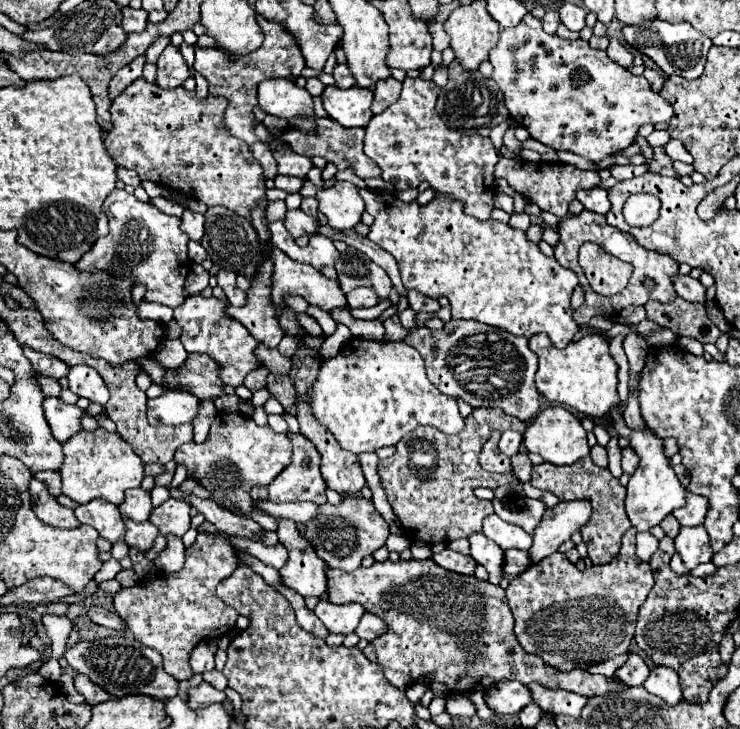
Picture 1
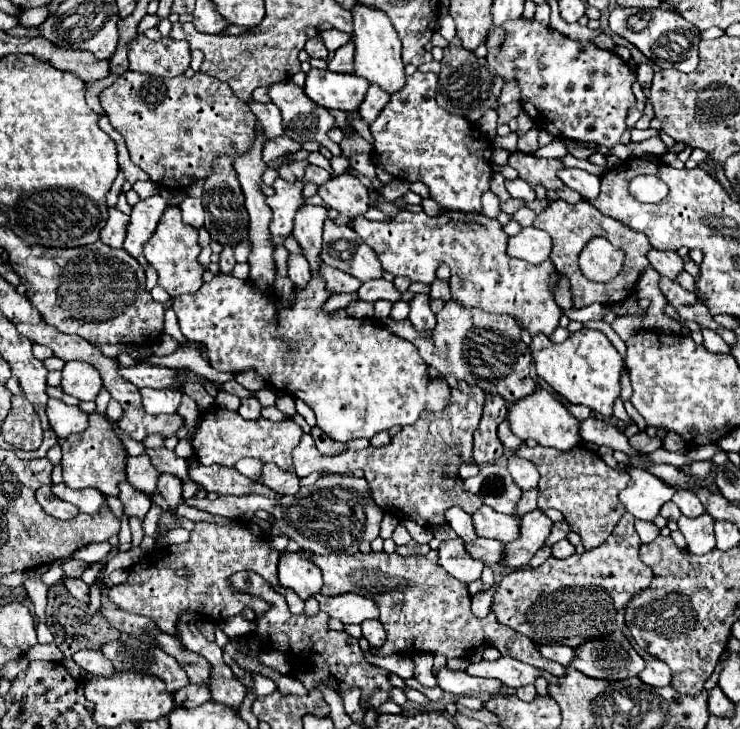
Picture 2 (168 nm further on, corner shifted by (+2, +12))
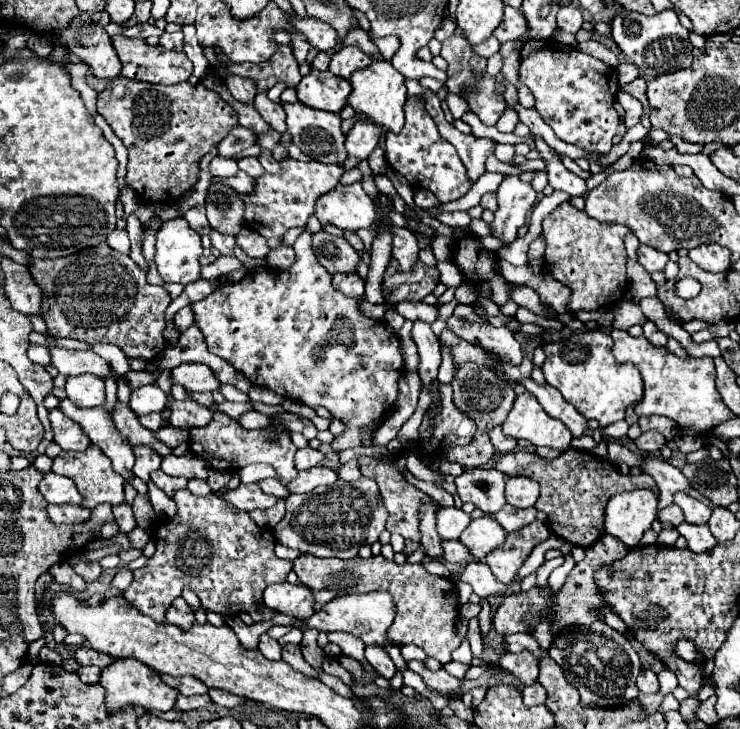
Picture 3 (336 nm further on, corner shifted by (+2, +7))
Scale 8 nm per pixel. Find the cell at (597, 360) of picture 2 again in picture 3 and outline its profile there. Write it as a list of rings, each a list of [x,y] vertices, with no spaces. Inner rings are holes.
[[[603,331],[573,333],[565,341],[543,345],[543,375],[547,383],[553,385],[581,415],[597,419],[603,427],[621,421],[625,417],[625,409],[635,405],[643,395],[643,381],[637,373],[637,367],[629,363],[617,363],[611,347],[613,339]]]

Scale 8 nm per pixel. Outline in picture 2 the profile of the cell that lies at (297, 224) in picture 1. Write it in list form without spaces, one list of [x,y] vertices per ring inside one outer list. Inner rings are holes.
[[[305,204],[295,216],[293,236],[303,248],[303,256],[311,266],[311,280],[305,288],[295,288],[295,302],[291,306],[279,304],[279,298],[275,294],[259,290],[249,280],[239,280],[235,276],[225,276],[223,272],[219,272],[195,294],[173,298],[173,310],[179,318],[183,336],[207,346],[207,356],[215,370],[231,374],[255,370],[279,392],[303,400],[315,412],[319,428],[335,442],[373,438],[375,434],[393,426],[413,424],[423,410],[441,412],[449,402],[449,384],[443,378],[437,378],[433,382],[429,380],[427,364],[425,360],[421,360],[417,348],[411,342],[381,328],[375,318],[353,318],[343,310],[323,310],[323,304],[331,296],[325,288],[325,280],[319,276],[321,232],[325,218],[327,210],[313,204]]]

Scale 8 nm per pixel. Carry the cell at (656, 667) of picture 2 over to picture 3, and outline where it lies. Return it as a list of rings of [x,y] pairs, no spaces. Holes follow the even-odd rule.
[[[643,669],[637,677],[637,687],[643,693],[657,693],[659,691],[659,679],[651,669]]]

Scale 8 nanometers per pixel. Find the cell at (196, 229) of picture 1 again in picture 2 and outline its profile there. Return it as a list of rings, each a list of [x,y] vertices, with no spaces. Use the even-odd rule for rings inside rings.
[[[185,198],[181,204],[183,210],[183,220],[185,224],[193,226],[193,228],[201,228],[205,222],[205,210],[201,204],[201,198]]]

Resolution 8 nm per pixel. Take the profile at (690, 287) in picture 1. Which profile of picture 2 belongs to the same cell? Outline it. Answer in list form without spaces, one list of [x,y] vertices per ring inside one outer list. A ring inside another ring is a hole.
[[[651,248],[647,254],[647,260],[649,264],[661,274],[661,276],[667,276],[671,280],[675,280],[681,272],[683,272],[683,258],[675,252],[675,250],[655,250]]]

